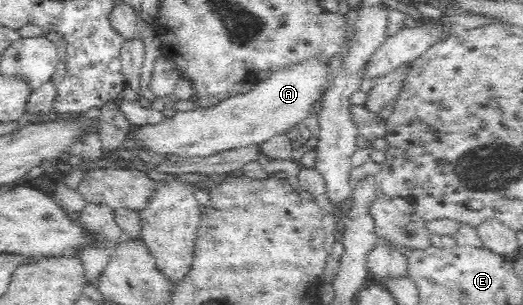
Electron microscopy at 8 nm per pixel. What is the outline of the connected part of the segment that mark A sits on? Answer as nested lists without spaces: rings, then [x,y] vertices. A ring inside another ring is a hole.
[[[323,50],[312,55],[302,62],[271,70],[267,79],[251,86],[247,93],[230,96],[227,100],[220,102],[212,109],[194,109],[191,111],[178,111],[170,119],[165,118],[156,125],[142,125],[133,136],[133,141],[140,140],[153,150],[161,152],[164,155],[179,155],[182,157],[189,156],[211,156],[231,148],[248,147],[262,145],[272,136],[287,132],[292,126],[304,122],[313,112],[313,104],[321,98],[323,90],[329,84],[331,76],[331,66],[329,55],[325,55]]]

